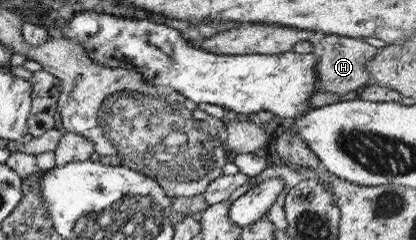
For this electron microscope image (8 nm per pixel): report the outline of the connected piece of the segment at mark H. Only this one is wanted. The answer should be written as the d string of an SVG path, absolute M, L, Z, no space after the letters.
M319 36L310 40L312 46L312 56L316 56L316 78L318 81L315 92L336 92L343 94L346 97L356 94L356 88L370 83L371 78L366 72L366 62L372 59L372 56L377 52L377 48L370 44L354 40L354 38L338 38L338 36Z

